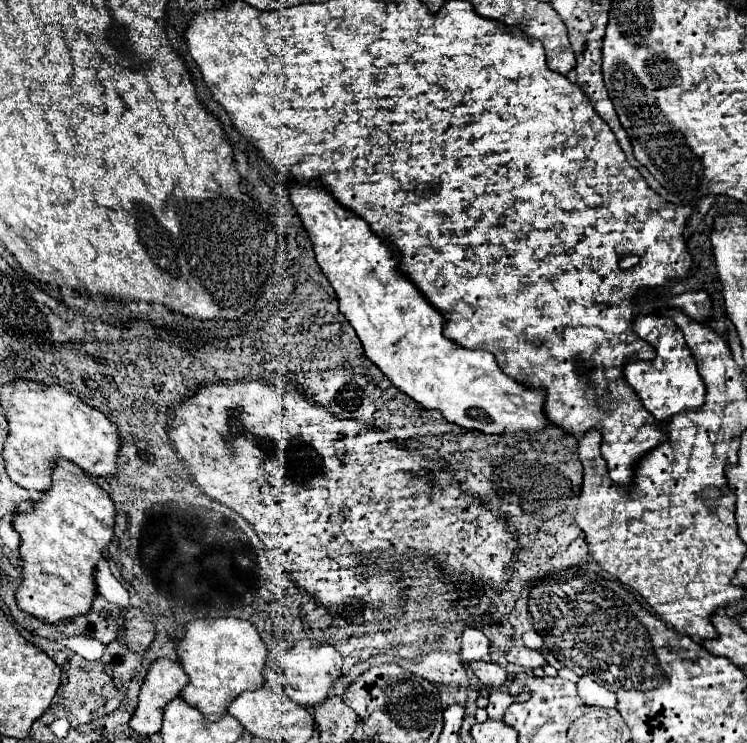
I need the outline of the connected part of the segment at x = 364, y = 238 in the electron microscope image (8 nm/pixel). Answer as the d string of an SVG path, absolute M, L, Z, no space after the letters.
M318 181L306 183L306 185L294 183L290 187L290 199L312 239L316 261L320 269L324 271L324 275L328 277L338 297L342 315L354 327L358 339L362 341L366 357L374 365L378 365L378 369L392 381L392 385L396 385L408 397L418 401L422 407L438 409L450 423L456 423L470 431L540 433L546 427L552 427L552 423L544 415L546 391L530 389L522 385L520 381L504 375L504 371L498 367L490 351L484 351L484 349L470 351L446 339L442 335L444 317L440 317L440 313L436 313L436 309L432 309L428 301L424 301L424 295L418 293L418 289L400 273L398 269L400 255L396 253L396 249L392 249L390 245L384 245L384 241L376 237L360 217L352 215L352 211L338 205L334 197L326 193Z

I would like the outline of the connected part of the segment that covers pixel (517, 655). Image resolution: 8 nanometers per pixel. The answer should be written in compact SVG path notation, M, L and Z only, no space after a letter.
M516 645L516 647L510 647L506 653L504 653L504 659L508 663L514 663L514 665L520 665L524 669L534 669L534 667L542 667L546 663L546 659L534 651L534 649L528 649L524 645Z

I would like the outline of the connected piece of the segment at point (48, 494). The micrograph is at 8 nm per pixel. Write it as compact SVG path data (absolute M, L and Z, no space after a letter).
M58 457L52 469L52 485L42 493L40 501L34 501L34 509L30 513L16 513L12 519L12 527L20 535L20 561L22 561L22 583L16 591L16 605L46 621L60 623L68 621L76 615L84 615L92 607L92 599L96 595L94 589L94 569L96 561L102 557L102 549L108 547L114 535L114 503L108 493L98 487L78 465L68 459Z

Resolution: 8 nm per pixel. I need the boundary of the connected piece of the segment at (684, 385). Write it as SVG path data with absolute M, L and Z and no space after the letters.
M640 315L633 320L633 330L644 341L648 341L656 349L656 357L652 361L630 361L624 365L624 381L634 389L640 397L644 409L658 421L666 421L672 415L684 409L698 409L704 403L704 381L698 373L696 359L690 353L684 335L676 327L670 317L660 315Z

